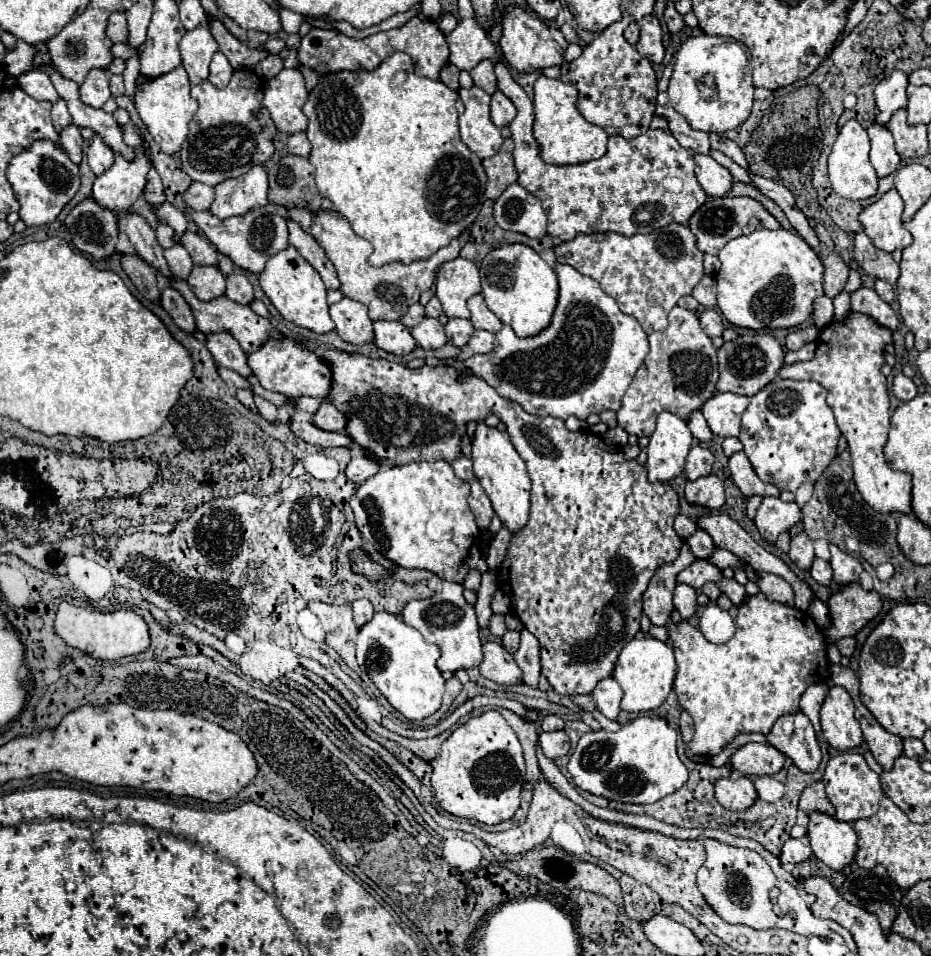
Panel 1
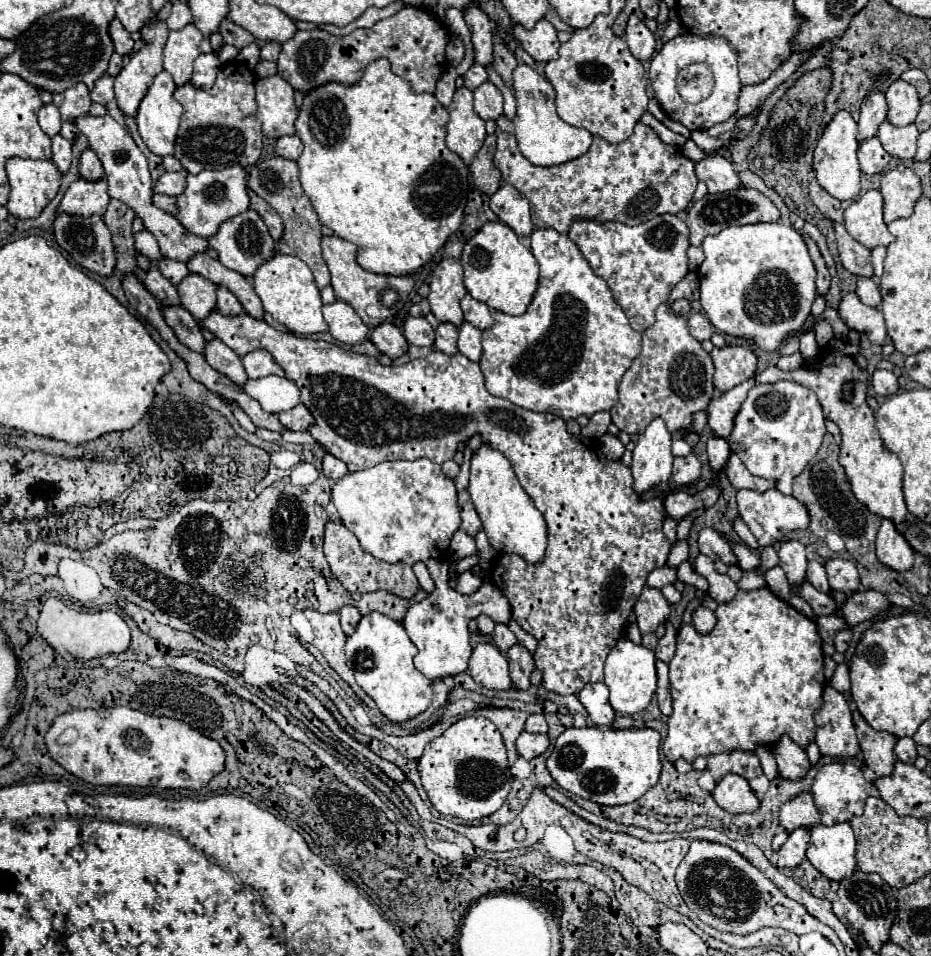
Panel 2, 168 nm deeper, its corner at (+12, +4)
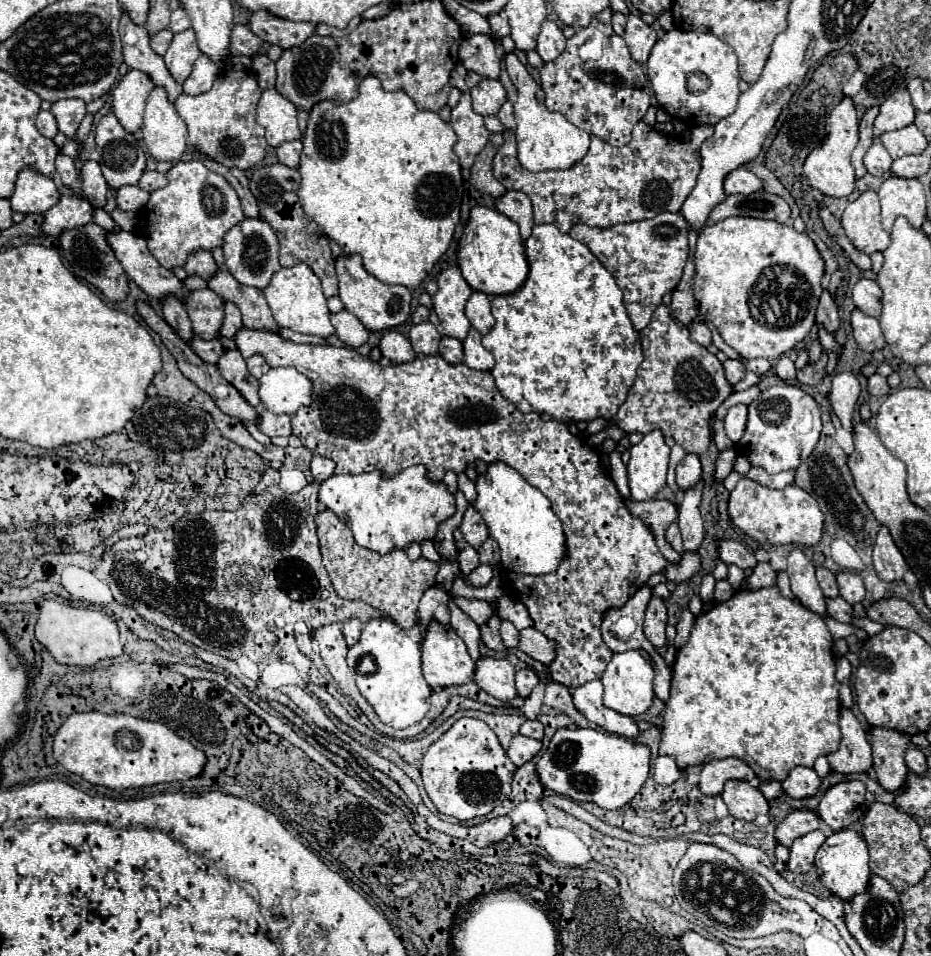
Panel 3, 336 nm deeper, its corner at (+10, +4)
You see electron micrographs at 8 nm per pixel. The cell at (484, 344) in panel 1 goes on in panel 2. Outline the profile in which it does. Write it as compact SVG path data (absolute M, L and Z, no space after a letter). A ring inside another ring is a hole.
M464 322L462 328L460 328L460 336L458 336L458 350L460 350L460 354L464 354L472 362L478 362L480 356L482 356L480 340L482 340L482 332L476 326Z

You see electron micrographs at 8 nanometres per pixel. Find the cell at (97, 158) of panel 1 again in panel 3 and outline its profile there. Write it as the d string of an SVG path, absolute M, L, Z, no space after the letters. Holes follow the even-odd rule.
M94 160L84 162L80 172L82 172L82 194L90 200L90 204L94 204L94 208L102 208L106 204L108 184L102 176L98 162Z

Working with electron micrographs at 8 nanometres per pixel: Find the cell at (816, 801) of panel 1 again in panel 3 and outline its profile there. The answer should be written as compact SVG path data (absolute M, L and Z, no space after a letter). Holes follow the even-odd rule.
M798 808L798 810L792 810L776 828L774 836L780 844L788 846L798 838L798 836L804 836L812 830L816 830L820 824L820 818L814 810L808 810L808 808Z

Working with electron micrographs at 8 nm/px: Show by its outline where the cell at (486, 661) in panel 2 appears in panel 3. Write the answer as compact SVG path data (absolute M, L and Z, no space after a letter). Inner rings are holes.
M480 658L474 668L474 682L490 696L500 700L512 700L516 696L514 666L506 658Z

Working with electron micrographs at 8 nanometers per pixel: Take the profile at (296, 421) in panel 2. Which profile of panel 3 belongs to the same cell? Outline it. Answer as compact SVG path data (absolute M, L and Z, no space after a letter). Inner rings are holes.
M260 412L258 418L258 428L268 434L270 438L274 436L290 436L292 434L292 426L290 426L292 416L290 414L274 414L274 412Z

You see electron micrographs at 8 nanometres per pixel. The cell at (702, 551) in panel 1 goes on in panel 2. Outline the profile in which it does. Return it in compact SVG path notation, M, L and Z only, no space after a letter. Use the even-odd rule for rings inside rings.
M704 528L698 536L698 548L702 554L706 554L708 558L712 560L722 560L726 566L732 566L732 564L738 564L736 560L736 554L732 552L728 540L718 534L716 530L712 528Z

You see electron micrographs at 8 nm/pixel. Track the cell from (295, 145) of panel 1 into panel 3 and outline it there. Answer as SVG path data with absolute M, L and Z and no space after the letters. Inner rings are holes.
M292 140L292 142L284 142L282 146L278 146L276 154L278 160L290 168L298 168L298 160L300 160L300 152L302 152L302 140Z

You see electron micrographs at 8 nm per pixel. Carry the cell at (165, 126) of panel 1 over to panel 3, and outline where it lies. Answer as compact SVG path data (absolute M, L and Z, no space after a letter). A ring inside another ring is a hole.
M156 86L146 102L142 138L156 160L176 162L186 152L186 124L166 96L164 86Z

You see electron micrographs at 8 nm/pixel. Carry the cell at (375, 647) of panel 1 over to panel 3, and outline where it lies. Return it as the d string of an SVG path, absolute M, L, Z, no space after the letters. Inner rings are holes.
M368 620L360 640L348 650L348 666L354 672L358 690L372 704L384 724L392 728L408 728L430 711L430 697L434 690L428 686L420 670L420 644L414 642L394 620Z

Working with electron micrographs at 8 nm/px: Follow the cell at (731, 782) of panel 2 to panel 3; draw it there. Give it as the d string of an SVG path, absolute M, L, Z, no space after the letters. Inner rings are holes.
M728 780L720 794L728 806L730 816L752 822L758 814L768 814L768 802L758 788L744 780Z

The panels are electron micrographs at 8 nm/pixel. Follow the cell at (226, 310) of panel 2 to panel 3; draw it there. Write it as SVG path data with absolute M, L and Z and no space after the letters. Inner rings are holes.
M224 302L224 324L220 328L220 334L226 338L234 338L234 334L242 328L242 314L232 302Z

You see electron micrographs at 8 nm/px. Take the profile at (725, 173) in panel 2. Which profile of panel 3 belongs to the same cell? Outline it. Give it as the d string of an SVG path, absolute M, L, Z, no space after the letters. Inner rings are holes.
M740 166L732 170L724 180L724 192L726 194L750 194L762 188L762 182L752 174L748 168Z

